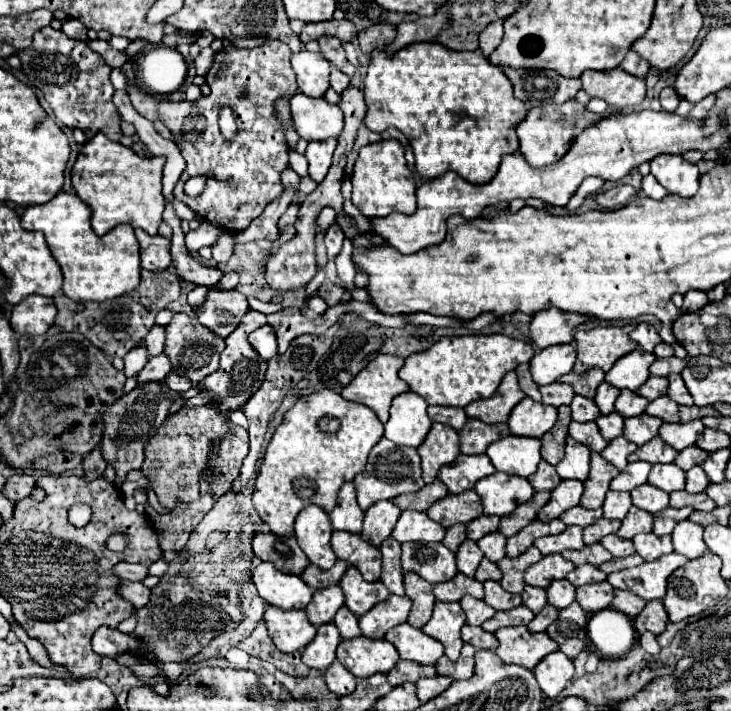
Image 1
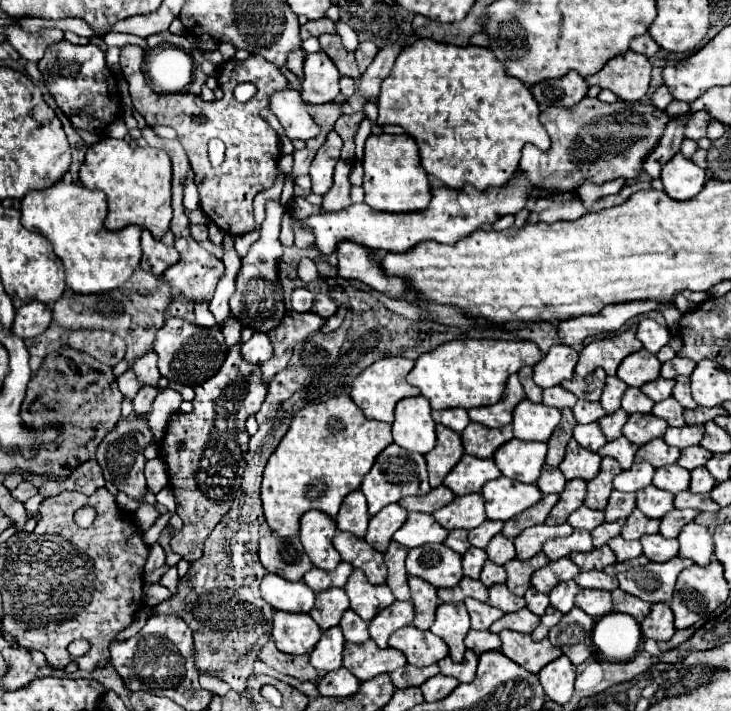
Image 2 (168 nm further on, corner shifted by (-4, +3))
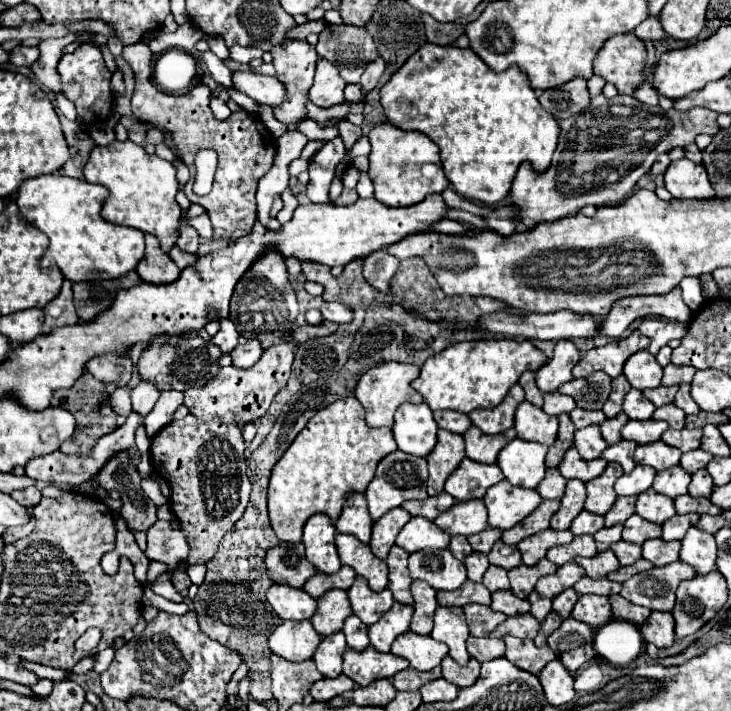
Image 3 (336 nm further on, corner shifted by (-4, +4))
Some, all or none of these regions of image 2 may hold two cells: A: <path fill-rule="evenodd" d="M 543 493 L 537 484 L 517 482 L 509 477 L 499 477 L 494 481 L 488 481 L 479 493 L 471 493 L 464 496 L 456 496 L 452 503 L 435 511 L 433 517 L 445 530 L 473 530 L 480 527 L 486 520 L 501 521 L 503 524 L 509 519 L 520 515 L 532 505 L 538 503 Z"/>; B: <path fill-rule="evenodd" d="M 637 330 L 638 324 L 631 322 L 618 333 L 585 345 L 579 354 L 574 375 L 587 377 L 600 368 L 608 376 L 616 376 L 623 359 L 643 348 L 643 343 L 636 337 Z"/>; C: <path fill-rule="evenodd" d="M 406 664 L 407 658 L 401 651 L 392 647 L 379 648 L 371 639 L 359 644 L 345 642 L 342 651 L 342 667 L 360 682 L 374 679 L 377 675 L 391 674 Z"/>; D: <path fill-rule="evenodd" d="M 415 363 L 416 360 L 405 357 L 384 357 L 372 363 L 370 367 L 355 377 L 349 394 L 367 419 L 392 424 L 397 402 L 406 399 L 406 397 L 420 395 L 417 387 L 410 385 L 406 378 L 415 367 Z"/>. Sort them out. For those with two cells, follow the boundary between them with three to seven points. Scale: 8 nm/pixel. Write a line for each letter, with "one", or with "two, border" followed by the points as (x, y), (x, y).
A: two, border (481, 492), (484, 506), (487, 519)
B: one
C: one
D: one

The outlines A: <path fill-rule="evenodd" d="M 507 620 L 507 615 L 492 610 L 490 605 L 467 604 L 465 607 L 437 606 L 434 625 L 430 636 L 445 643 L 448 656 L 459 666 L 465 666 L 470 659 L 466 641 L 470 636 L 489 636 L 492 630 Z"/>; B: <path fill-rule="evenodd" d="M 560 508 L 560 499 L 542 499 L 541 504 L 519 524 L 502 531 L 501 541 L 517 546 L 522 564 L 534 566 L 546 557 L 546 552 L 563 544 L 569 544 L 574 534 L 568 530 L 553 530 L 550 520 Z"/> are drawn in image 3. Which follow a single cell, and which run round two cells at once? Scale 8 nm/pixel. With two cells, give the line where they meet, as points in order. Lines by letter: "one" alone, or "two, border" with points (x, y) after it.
A: two, border (463, 607), (462, 610), (470, 635)
B: two, border (550, 527), (524, 537), (516, 545)

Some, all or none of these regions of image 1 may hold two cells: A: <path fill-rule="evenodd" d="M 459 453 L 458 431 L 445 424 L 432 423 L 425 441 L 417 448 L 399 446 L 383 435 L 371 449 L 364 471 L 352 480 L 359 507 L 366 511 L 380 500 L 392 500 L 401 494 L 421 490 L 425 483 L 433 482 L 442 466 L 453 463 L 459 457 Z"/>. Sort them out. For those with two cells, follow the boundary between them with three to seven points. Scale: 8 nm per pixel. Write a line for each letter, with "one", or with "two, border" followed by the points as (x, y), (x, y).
A: two, border (416, 448), (421, 476), (425, 482)

